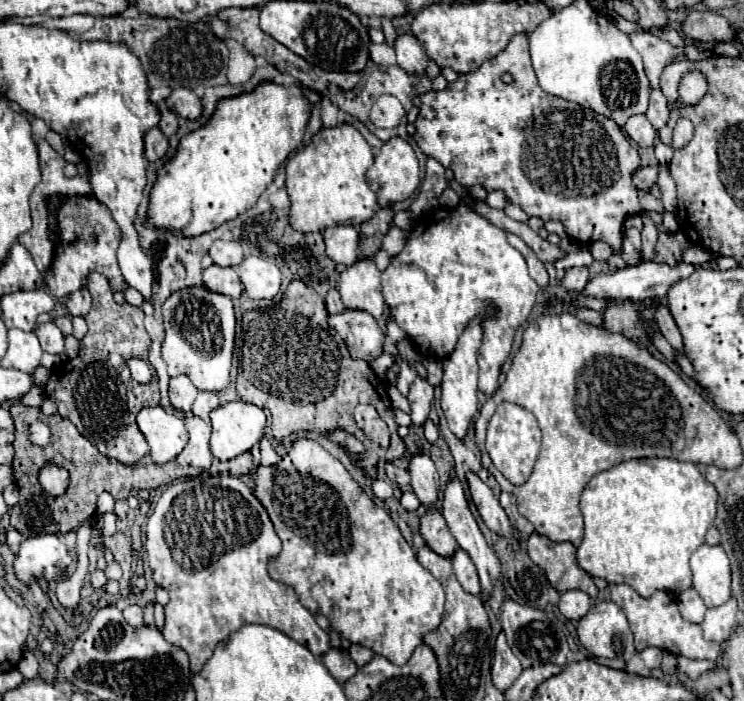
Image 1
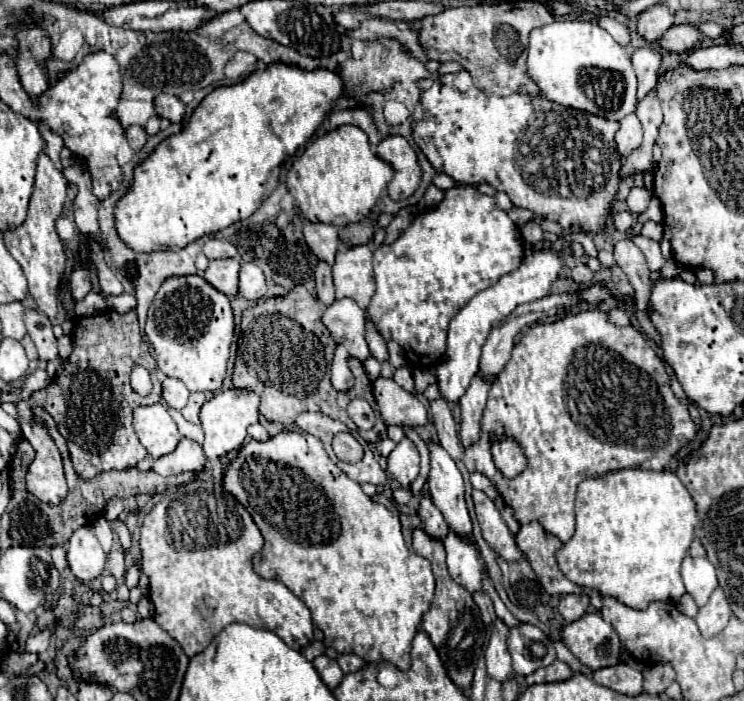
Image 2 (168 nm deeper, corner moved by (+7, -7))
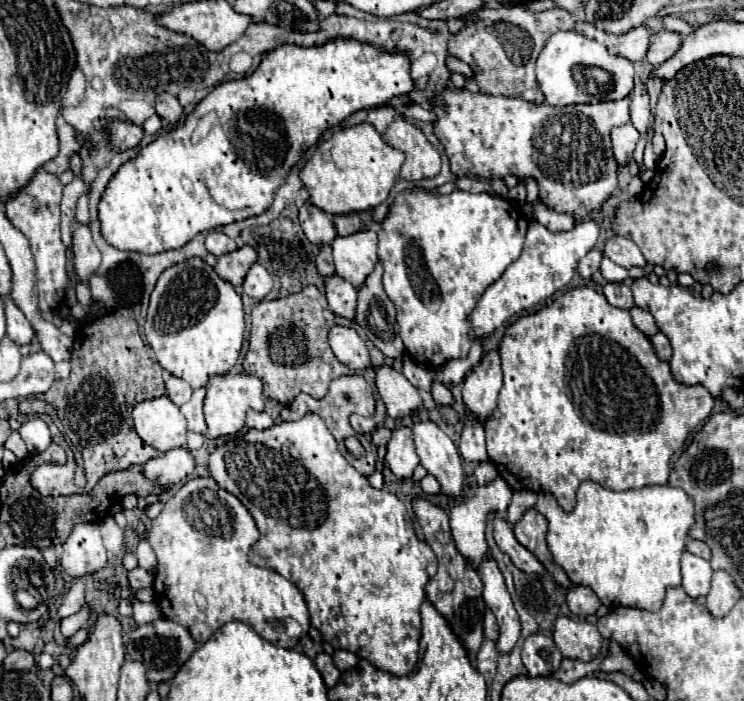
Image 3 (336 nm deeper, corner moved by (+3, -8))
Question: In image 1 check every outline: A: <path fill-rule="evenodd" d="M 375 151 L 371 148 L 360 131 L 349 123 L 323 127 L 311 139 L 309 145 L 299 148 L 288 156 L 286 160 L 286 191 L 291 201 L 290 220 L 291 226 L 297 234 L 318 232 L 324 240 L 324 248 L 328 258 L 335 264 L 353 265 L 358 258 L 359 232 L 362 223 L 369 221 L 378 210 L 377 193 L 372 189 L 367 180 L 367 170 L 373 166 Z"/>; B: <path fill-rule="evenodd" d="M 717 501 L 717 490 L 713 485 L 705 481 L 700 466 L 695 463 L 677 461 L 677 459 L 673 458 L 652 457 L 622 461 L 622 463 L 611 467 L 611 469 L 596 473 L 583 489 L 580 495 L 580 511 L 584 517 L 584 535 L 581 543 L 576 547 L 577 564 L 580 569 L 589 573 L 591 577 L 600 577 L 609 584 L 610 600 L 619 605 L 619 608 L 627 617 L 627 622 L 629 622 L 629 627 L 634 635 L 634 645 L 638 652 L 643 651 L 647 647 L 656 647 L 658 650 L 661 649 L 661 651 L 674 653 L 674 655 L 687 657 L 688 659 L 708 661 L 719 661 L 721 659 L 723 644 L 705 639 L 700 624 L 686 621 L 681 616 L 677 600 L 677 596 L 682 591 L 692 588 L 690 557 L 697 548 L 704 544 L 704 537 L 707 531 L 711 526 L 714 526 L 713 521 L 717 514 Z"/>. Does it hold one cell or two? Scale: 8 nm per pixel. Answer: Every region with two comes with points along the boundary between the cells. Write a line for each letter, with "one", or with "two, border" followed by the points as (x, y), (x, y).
A: two, border (357, 228), (352, 224), (334, 224), (326, 226), (318, 232)
B: two, border (609, 585), (628, 584), (646, 597), (657, 590), (664, 590), (676, 597)

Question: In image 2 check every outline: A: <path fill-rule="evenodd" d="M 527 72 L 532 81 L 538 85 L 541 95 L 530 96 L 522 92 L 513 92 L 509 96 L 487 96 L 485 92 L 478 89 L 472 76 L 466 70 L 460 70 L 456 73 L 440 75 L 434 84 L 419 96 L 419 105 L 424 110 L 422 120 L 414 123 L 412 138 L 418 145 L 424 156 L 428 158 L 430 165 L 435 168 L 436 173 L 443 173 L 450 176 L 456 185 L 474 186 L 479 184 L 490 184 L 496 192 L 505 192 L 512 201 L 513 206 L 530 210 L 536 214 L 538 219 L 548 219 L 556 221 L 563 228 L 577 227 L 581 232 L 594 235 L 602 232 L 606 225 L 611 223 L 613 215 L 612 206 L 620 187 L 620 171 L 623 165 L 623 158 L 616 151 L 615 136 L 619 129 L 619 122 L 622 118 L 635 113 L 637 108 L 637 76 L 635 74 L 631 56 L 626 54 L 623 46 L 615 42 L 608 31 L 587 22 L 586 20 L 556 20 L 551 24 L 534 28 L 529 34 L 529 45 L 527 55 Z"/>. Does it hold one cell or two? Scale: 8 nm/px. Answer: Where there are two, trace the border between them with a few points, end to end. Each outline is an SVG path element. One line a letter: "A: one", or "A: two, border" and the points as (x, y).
A: two, border (541, 95), (562, 105), (600, 115), (618, 123)

